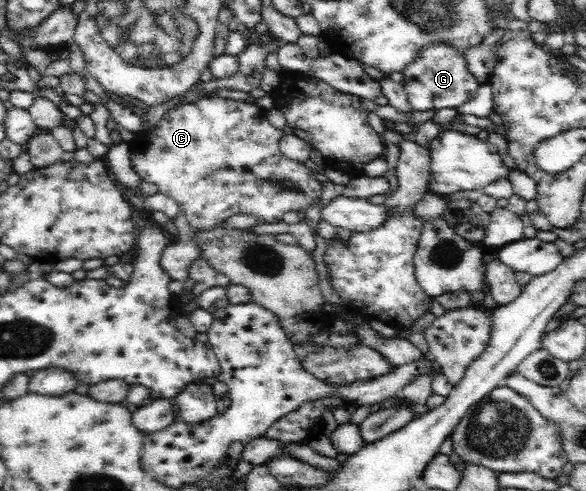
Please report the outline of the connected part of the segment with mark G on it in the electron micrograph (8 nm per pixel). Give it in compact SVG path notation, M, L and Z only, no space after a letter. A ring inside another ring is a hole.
M431 41L418 50L411 62L408 62L401 71L403 74L402 86L411 111L459 109L459 106L475 96L480 83L477 81L477 77L469 72L465 54L465 49L439 41Z

